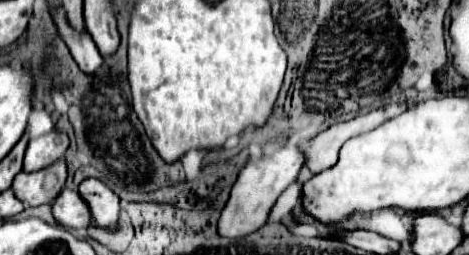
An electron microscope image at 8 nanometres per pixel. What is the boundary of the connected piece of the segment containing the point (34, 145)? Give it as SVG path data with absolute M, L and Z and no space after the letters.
M50 131L48 135L34 137L28 143L26 157L24 157L24 171L34 173L40 169L46 169L58 161L64 159L64 153L68 149L68 135L60 131Z

